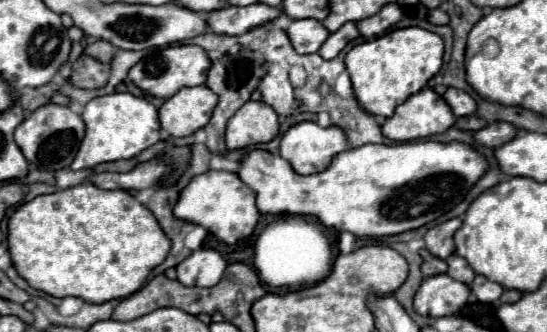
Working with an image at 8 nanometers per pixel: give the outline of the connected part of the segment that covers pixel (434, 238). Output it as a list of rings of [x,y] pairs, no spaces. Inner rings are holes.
[[[448,219],[432,229],[428,229],[428,233],[424,235],[424,241],[426,241],[426,249],[440,257],[440,259],[446,259],[454,253],[454,239],[452,235],[462,227],[462,219]]]

